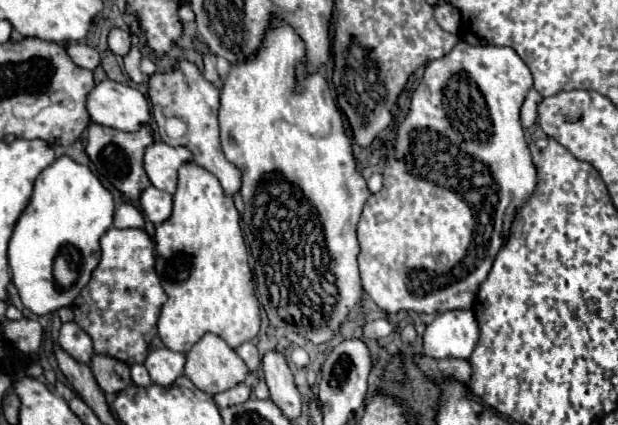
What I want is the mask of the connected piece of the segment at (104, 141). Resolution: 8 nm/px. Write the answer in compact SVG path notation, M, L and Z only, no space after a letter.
M91 122L89 130L87 130L85 152L87 152L89 160L95 164L97 172L109 184L113 184L129 200L137 200L137 198L141 198L143 190L151 184L145 168L143 168L143 154L149 144L153 144L151 126L141 126L141 130L137 130L137 132L119 132L119 130Z

